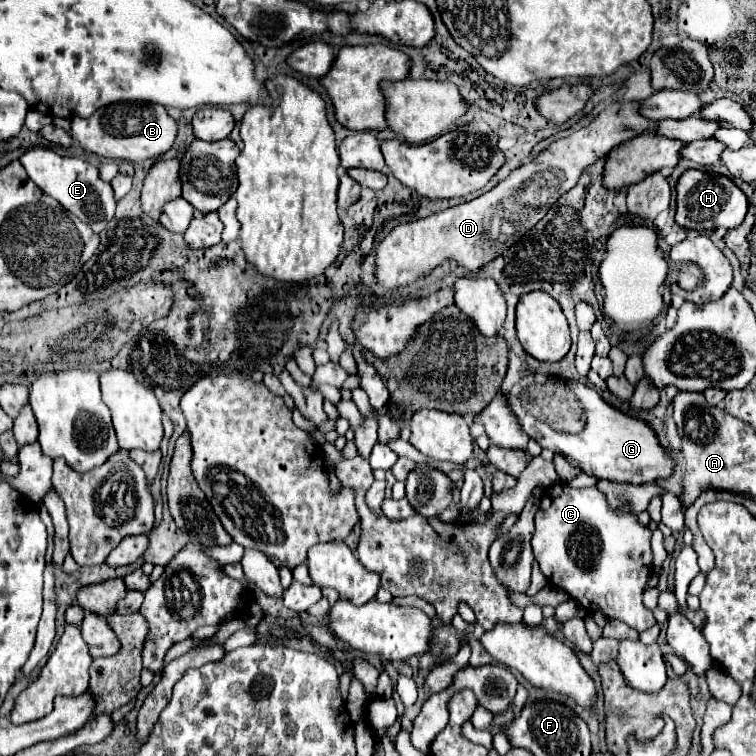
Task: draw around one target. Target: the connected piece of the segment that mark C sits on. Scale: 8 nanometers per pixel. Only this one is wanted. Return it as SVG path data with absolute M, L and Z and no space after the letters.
M568 483L550 485L540 499L532 551L548 583L566 591L588 613L600 611L608 619L620 619L638 633L654 625L654 615L642 605L644 585L652 567L652 531L638 521L630 503L620 509L608 505L596 487L574 489Z

